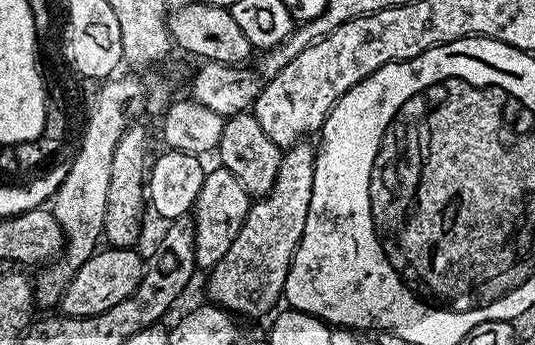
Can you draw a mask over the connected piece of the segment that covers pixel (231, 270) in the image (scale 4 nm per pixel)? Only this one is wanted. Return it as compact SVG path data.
M297 143L283 150L284 158L278 167L274 187L270 187L265 197L253 200L249 204L248 214L242 223L242 231L234 235L234 243L230 243L230 251L226 251L226 255L222 255L220 262L207 274L208 293L212 296L209 297L211 304L227 309L237 318L260 317L268 312L271 314L277 308L275 305L281 304L286 275L290 271L290 263L296 248L300 246L302 231L306 227L306 215L310 211L310 195L314 191L316 149L304 144Z

